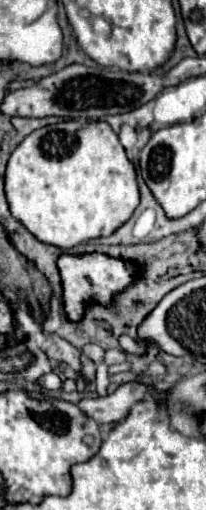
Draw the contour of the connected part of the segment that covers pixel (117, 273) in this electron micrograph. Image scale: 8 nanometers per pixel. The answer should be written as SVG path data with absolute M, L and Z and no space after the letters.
M62 253L62 259L58 261L58 269L62 277L64 315L68 321L80 321L90 305L102 305L102 307L114 305L114 297L118 293L122 293L138 279L142 279L142 265L106 253L84 253L84 255Z

